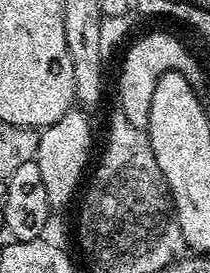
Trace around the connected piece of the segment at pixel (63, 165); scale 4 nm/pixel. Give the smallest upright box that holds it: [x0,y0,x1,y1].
[34,110,94,209]

